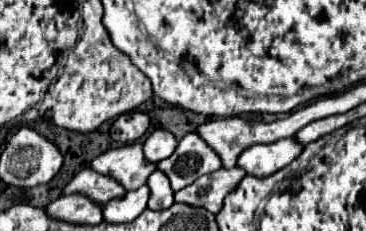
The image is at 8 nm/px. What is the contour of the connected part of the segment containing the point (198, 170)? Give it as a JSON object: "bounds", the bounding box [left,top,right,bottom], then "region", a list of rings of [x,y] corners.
{"bounds":[157,133,221,191],"region":[[[187,133],[179,141],[175,153],[163,159],[157,169],[169,177],[173,191],[179,191],[201,175],[221,169],[221,159],[203,139],[199,139],[199,135]]]}

